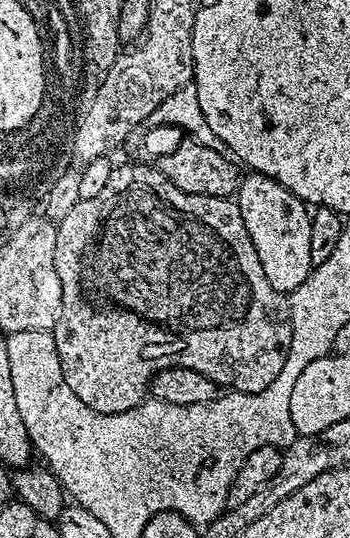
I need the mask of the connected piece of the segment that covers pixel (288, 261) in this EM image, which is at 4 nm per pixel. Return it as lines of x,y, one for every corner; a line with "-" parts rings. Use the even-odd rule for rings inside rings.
257,172
247,175
247,178
245,175
239,181
236,191
236,201
240,208
240,216
244,220
244,228
248,228
248,236
252,236
252,244
256,248
256,256
260,256
260,268
264,268
264,276
268,276
268,284
289,296
296,288
300,288
300,284
304,284
315,265
312,260
311,211
307,203
301,202
295,194
288,192
288,188
284,188
275,178

